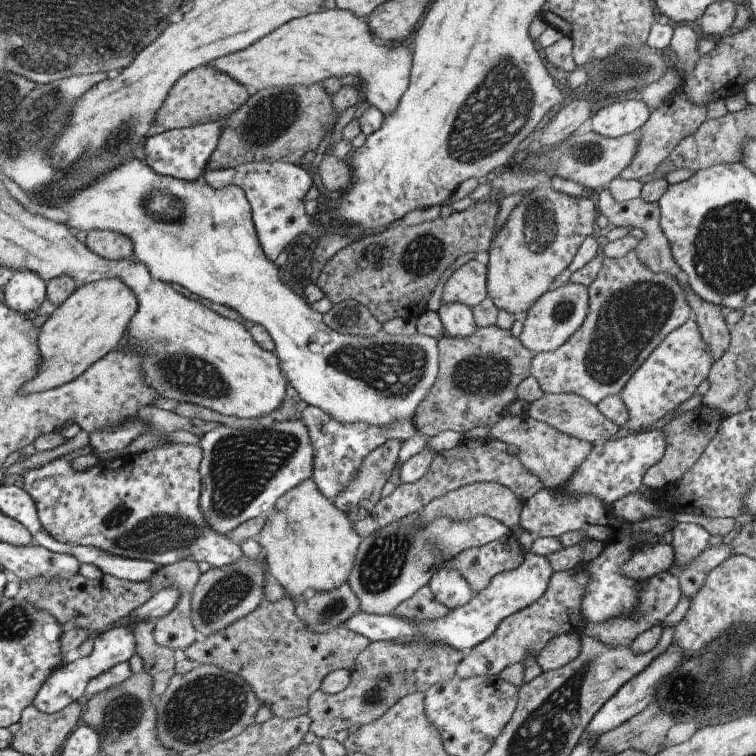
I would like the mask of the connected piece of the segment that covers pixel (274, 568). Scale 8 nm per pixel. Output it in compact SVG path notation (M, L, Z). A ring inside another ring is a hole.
M312 478L285 493L267 515L268 520L257 540L266 556L270 578L285 591L287 597L329 592L348 582L362 538L353 530L348 516L324 496Z

